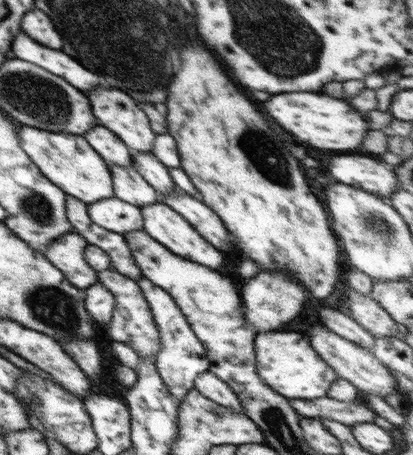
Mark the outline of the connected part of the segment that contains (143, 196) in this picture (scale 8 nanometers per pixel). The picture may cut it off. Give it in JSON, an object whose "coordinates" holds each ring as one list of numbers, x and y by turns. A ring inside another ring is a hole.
{"coordinates":[[107,162,112,175,114,197,142,208,159,202,157,190,132,166,123,167]]}

